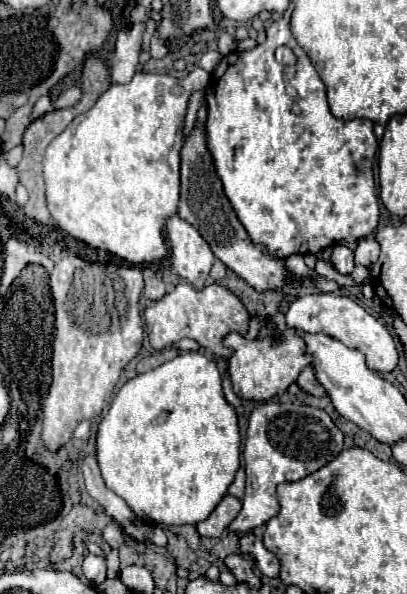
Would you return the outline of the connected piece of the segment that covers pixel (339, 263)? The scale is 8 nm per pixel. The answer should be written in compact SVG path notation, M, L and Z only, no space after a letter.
M334 246L332 264L340 274L352 274L352 270L354 270L354 252L346 246Z

